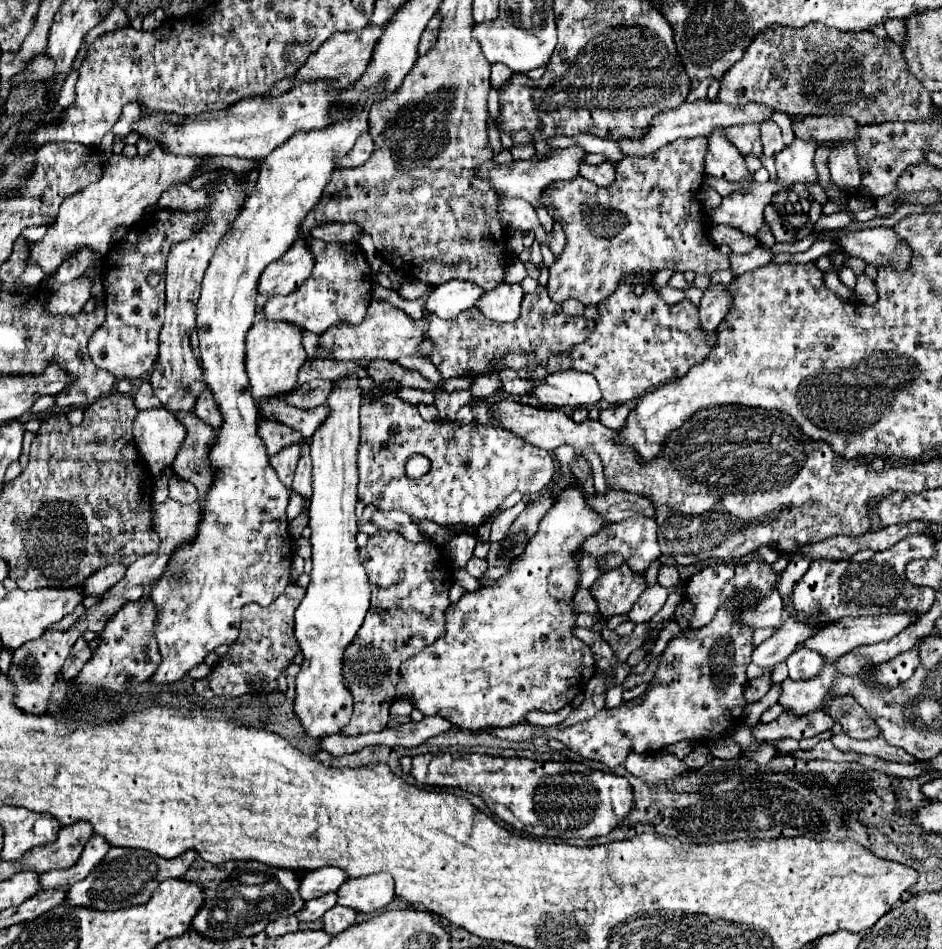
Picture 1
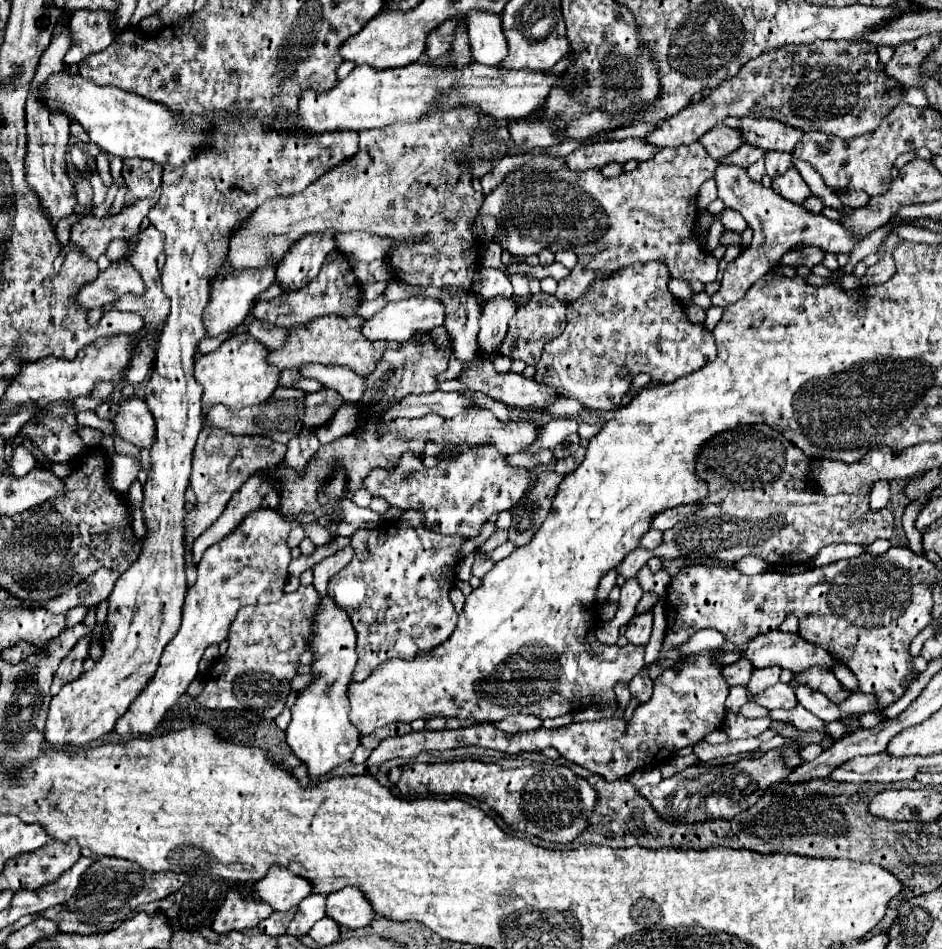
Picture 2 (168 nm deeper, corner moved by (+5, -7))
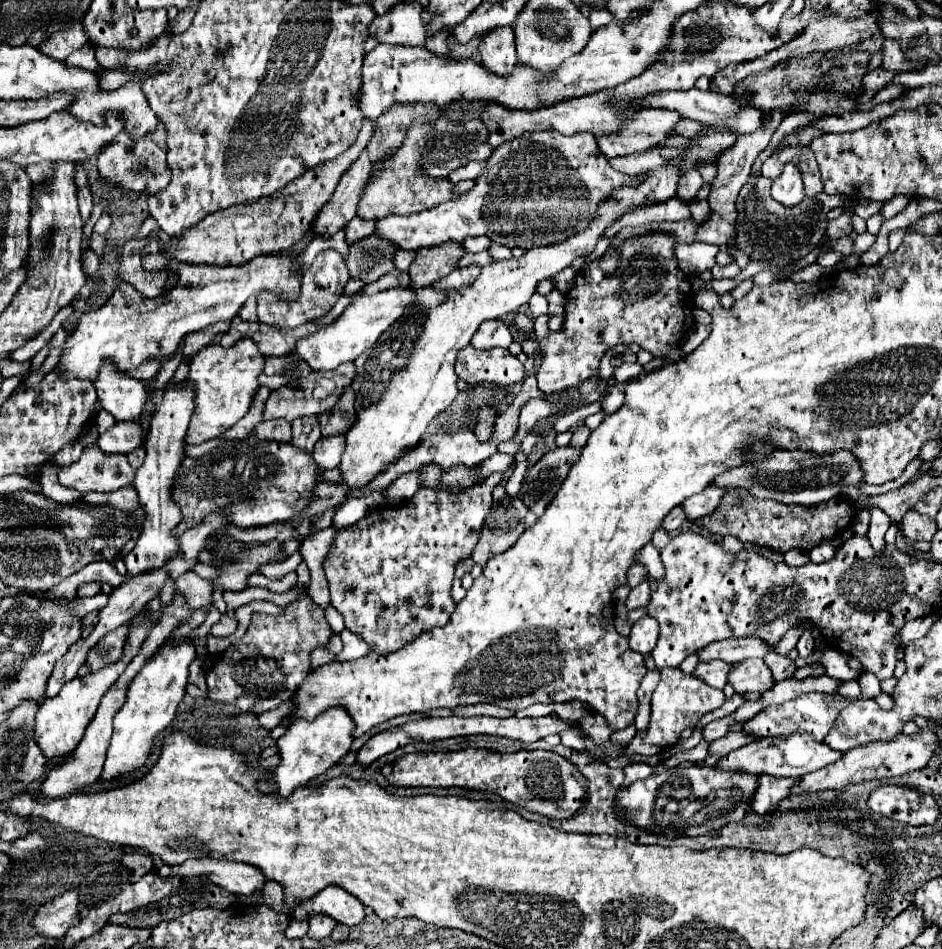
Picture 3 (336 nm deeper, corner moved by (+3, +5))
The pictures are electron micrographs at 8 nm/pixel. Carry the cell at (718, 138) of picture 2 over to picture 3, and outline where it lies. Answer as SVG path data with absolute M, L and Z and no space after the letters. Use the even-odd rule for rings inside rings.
M682 119L680 123L676 123L674 131L670 131L670 137L688 137L692 139L694 135L698 135L702 129L702 123L692 121L692 119Z

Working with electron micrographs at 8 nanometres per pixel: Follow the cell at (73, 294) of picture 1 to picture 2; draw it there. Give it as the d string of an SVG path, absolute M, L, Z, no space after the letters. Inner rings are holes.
M120 259L94 281L82 285L74 295L74 303L82 309L96 309L106 303L114 303L124 293L144 293L144 281L138 271L126 263L126 259Z

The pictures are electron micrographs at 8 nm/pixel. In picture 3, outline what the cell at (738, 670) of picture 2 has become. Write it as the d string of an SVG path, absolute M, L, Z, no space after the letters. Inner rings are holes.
M710 661L710 663L698 663L692 675L698 677L698 679L702 679L704 683L708 683L710 687L722 689L728 683L728 679L726 679L728 671L730 671L730 665L728 663Z

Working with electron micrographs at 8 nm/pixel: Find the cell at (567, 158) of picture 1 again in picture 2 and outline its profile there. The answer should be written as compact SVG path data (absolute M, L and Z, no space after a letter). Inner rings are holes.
M646 137L642 139L622 139L622 141L606 141L606 143L596 143L594 147L580 147L576 149L574 153L570 153L566 159L564 159L564 165L570 169L570 171L588 171L588 169L602 169L610 163L626 163L630 159L634 161L648 161L656 155L656 151L660 151L656 145L648 143Z

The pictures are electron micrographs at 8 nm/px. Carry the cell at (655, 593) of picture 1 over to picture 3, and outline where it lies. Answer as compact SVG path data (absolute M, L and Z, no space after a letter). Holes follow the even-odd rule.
M646 615L632 625L632 633L628 637L632 651L646 655L656 647L656 641L658 641L658 623L654 623L654 619L648 619Z

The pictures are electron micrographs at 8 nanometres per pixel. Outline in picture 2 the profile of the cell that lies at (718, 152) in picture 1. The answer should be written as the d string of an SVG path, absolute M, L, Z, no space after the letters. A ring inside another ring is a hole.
M720 163L716 167L714 181L718 187L718 197L724 201L726 207L742 213L748 227L754 229L754 239L750 247L744 253L740 253L738 259L728 263L724 277L720 281L720 289L718 293L712 295L712 307L728 307L740 301L748 293L748 287L752 287L766 271L770 271L780 259L780 255L790 251L794 245L796 247L820 247L822 251L828 251L834 255L852 253L852 249L858 245L858 237L850 229L840 225L840 221L814 215L806 211L802 205L796 205L780 197L770 187L764 187L762 183L752 181L744 167Z

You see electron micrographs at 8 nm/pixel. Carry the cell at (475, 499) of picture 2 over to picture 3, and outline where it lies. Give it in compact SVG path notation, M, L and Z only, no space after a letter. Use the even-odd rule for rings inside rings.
M428 463L422 467L422 487L432 487L432 489L438 489L440 479L442 475L442 467L436 465L436 463Z

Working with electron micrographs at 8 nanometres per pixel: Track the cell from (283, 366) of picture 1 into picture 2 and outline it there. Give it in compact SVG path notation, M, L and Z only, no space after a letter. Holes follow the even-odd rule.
M240 333L240 335L228 337L216 351L198 357L194 375L196 375L196 381L200 381L200 385L204 387L202 411L208 411L208 407L216 403L228 405L232 409L264 403L274 393L280 381L280 369L270 365L266 361L266 355L268 355L266 345L262 345L250 333Z

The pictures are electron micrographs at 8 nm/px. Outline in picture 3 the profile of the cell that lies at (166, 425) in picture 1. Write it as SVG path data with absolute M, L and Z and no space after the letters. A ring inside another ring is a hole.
M110 361L102 363L94 381L94 389L98 393L100 405L118 421L136 419L144 409L144 383L134 377L128 377L124 371L118 371L118 367Z

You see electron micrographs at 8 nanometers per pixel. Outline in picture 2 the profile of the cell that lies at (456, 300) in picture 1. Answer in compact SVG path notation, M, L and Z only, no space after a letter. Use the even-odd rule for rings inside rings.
M412 297L388 303L364 323L364 335L372 341L408 341L414 331L430 331L444 325L446 307L434 297Z

